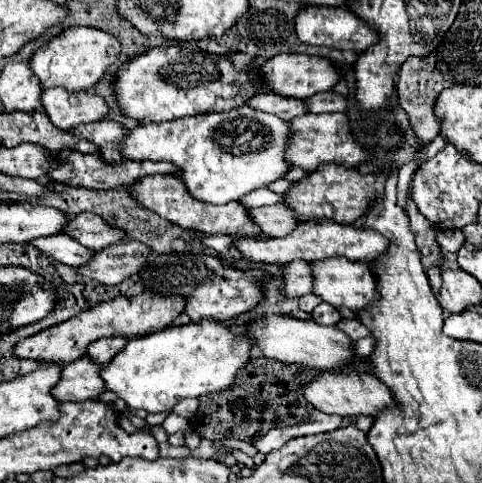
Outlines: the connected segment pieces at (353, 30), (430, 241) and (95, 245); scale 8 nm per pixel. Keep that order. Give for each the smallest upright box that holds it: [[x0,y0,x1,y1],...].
[[296,5,378,51],[406,193,442,269],[62,213,124,251]]

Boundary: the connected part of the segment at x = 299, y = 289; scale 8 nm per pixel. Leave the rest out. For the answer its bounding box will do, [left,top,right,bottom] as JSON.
[282,261,312,297]

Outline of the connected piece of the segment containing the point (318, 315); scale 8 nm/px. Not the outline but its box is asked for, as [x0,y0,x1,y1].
[310,303,340,325]

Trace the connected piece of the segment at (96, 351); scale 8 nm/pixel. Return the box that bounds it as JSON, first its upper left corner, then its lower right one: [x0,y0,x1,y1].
[88,337,126,365]

